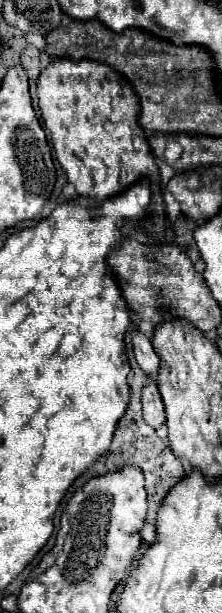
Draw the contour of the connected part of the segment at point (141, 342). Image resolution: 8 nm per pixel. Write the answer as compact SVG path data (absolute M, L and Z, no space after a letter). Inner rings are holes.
M141 331L133 333L133 351L135 351L135 359L137 359L139 367L149 377L155 377L159 373L159 357L155 355L151 341Z

